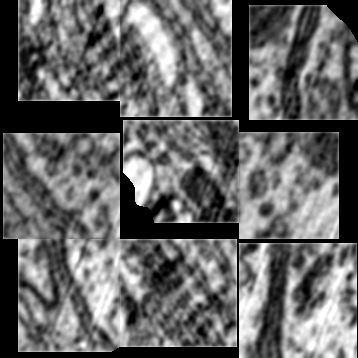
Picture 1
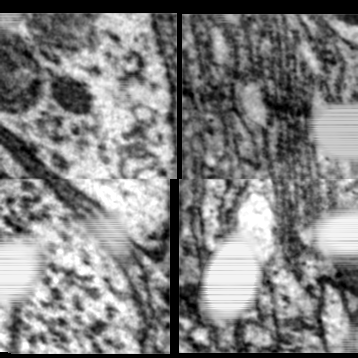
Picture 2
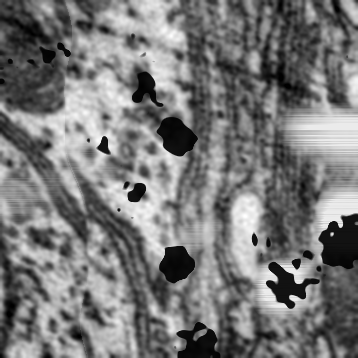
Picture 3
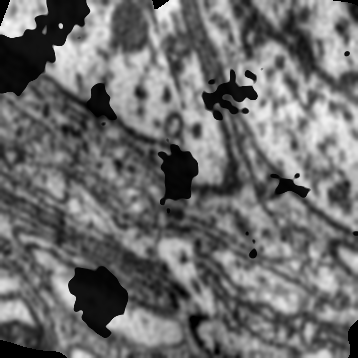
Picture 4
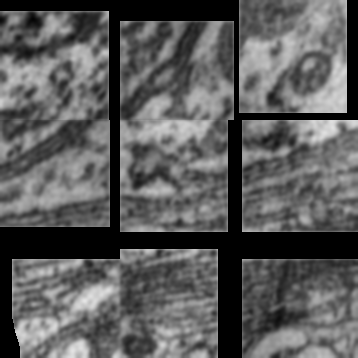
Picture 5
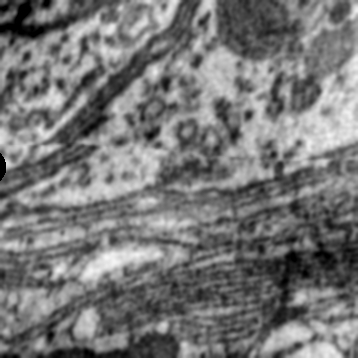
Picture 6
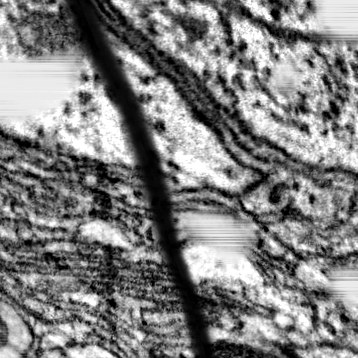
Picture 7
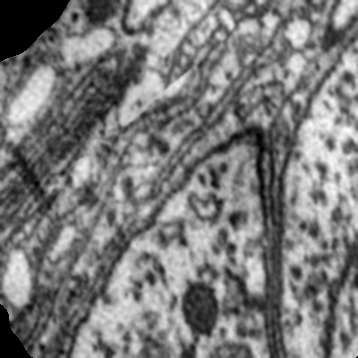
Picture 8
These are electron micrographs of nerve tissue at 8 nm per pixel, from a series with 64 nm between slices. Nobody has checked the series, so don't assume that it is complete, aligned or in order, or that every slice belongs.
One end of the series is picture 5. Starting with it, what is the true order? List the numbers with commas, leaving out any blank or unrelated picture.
5, 6, 1, 3, 7, 2, 8, 4

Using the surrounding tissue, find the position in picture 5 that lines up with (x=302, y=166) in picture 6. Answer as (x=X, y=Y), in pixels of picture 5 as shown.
(x=297, y=145)

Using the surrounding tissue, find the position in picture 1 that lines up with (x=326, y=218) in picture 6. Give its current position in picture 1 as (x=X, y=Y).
(x=77, y=86)

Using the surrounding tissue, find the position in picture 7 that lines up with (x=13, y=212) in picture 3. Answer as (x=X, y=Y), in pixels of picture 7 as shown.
(x=211, y=22)

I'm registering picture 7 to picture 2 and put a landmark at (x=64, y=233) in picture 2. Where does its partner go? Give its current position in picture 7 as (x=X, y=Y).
(x=228, y=82)

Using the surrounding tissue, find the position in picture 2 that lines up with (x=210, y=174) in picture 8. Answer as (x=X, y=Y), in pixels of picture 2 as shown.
(x=150, y=181)

